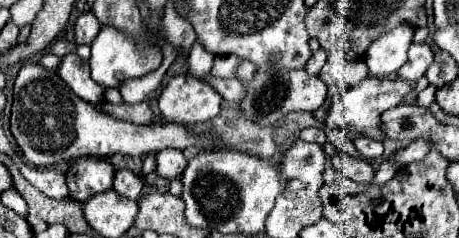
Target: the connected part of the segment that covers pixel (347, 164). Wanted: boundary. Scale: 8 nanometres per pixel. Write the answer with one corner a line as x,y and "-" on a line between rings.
334,152
330,156
330,162
332,162
332,168
336,172
342,172
346,174
350,180
354,182
360,182
360,184
370,184
374,174
372,174
372,166
366,162
366,160
356,160
352,156
346,156
346,154
340,154
340,152

